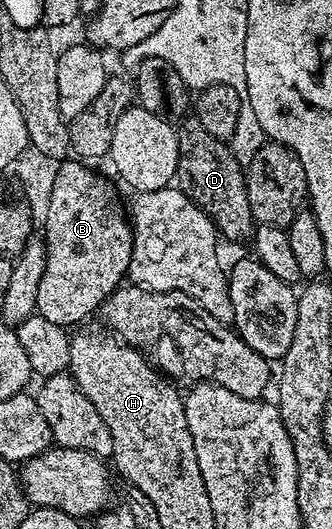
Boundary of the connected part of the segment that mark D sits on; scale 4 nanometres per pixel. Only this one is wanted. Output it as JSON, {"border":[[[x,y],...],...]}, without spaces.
{"border":[[[194,118],[179,125],[178,166],[176,174],[179,187],[216,223],[217,233],[228,240],[251,241],[254,221],[250,198],[246,194],[246,172],[242,161],[232,153],[225,141],[214,138]]]}

